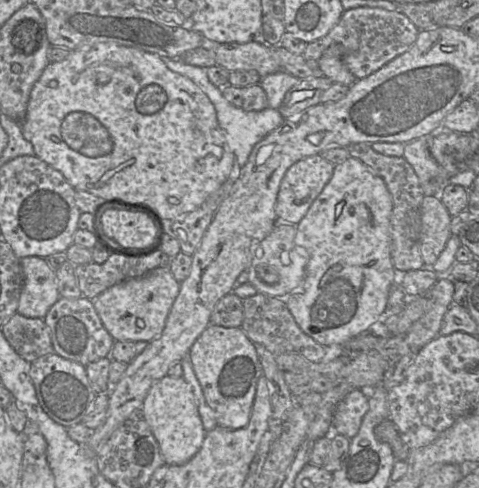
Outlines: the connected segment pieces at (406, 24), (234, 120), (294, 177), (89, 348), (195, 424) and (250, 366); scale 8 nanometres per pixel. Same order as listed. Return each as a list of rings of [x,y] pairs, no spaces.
[[[356,7],[344,10],[339,22],[324,37],[306,44],[302,54],[312,69],[318,69],[318,60],[323,52],[334,43],[344,46],[343,62],[348,70],[362,79],[374,73],[396,56],[408,50],[416,41],[419,29],[398,10]]]
[[[162,57],[166,66],[173,72],[179,73],[191,79],[208,96],[213,103],[217,121],[226,136],[226,141],[236,159],[236,169],[244,166],[253,147],[266,137],[270,132],[276,129],[284,121],[283,116],[277,109],[268,107],[260,111],[244,111],[225,99],[222,94],[222,88],[215,86],[208,78],[207,68],[192,66],[184,63],[181,59],[170,59]]]
[[[321,155],[294,163],[281,180],[275,213],[280,222],[298,224],[331,179],[334,167]]]
[[[81,296],[78,299],[60,297],[44,318],[50,329],[54,353],[84,366],[104,357],[110,357],[115,340],[105,329],[97,314],[93,300]]]
[[[166,375],[154,383],[144,399],[140,415],[157,440],[165,464],[185,464],[200,450],[207,432],[199,415],[193,389],[183,376]]]
[[[210,324],[188,352],[195,375],[207,404],[215,413],[219,426],[240,429],[247,426],[262,365],[255,344],[241,327],[226,328]]]

